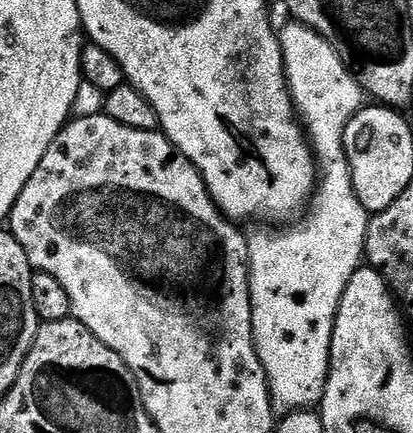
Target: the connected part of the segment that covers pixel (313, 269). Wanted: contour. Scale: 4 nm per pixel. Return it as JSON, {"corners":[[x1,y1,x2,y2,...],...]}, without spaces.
{"corners":[[289,24,280,29,282,58,286,64,286,86,290,89,290,97,294,100,294,108,298,110,310,147,320,162,320,176,309,206,310,214,303,221,295,220,294,229,258,227,262,229,256,230,254,234,251,232,248,237,254,346,266,372,266,380,270,382,270,399,278,415,291,413,294,409,309,409,322,400,330,374,332,331,340,299,348,279,352,279,354,272,363,264,366,232,371,219,371,214,362,206,354,190,350,164,342,142,348,123,363,108,364,90,350,68,340,59,338,52,323,37,307,25]]}

